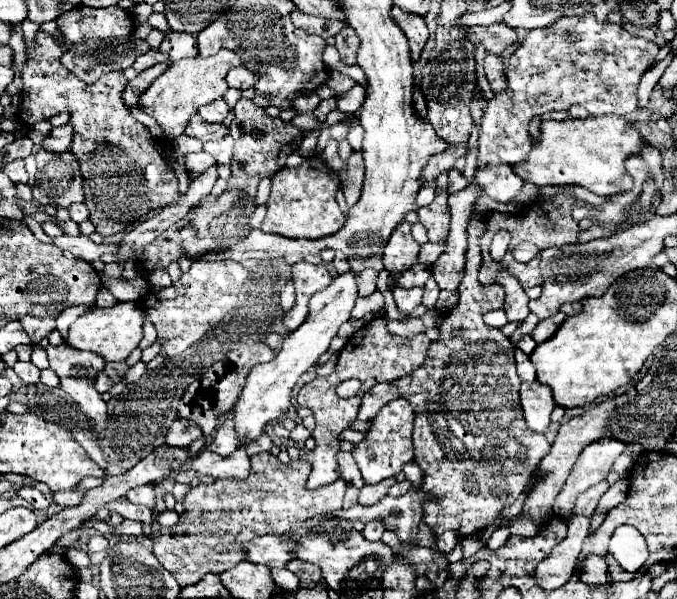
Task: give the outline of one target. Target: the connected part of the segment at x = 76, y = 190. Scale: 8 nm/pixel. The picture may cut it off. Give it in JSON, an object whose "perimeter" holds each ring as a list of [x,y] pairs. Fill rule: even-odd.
{"perimeter":[[[40,149],[36,153],[38,173],[32,185],[34,199],[42,205],[70,207],[76,201],[84,199],[80,167],[70,151],[50,153]]]}

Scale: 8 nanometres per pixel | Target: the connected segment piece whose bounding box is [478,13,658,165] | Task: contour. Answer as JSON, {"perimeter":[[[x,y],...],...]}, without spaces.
{"perimeter":[[[586,13],[582,17],[564,17],[556,19],[552,25],[544,29],[532,29],[514,55],[508,61],[506,79],[508,87],[502,93],[496,93],[492,101],[488,101],[486,113],[480,123],[478,137],[478,163],[520,163],[526,159],[532,139],[528,133],[530,117],[544,115],[548,111],[570,109],[572,105],[582,105],[590,111],[590,115],[630,115],[636,111],[636,89],[640,77],[654,65],[658,55],[658,45],[654,41],[634,37],[622,29],[622,25],[606,21],[596,21],[594,15]]]}

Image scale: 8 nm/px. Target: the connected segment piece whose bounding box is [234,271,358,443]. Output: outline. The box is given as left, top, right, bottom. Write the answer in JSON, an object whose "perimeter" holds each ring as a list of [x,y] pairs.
{"perimeter":[[[354,271],[336,275],[328,287],[312,295],[308,319],[284,339],[280,353],[276,353],[276,357],[270,363],[256,365],[250,371],[246,387],[234,407],[234,423],[236,423],[238,439],[248,439],[250,443],[262,435],[264,427],[270,421],[284,419],[290,407],[290,395],[296,381],[300,379],[302,373],[306,373],[312,367],[312,363],[318,361],[322,353],[328,351],[332,337],[336,337],[338,333],[338,327],[350,319],[350,311],[354,309],[356,299],[358,299],[358,287],[356,287]]]}

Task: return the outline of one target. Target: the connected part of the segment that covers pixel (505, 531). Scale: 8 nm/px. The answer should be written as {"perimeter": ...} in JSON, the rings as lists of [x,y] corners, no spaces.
{"perimeter":[[[508,528],[497,529],[489,539],[486,547],[490,550],[499,549],[510,538],[511,532]]]}

